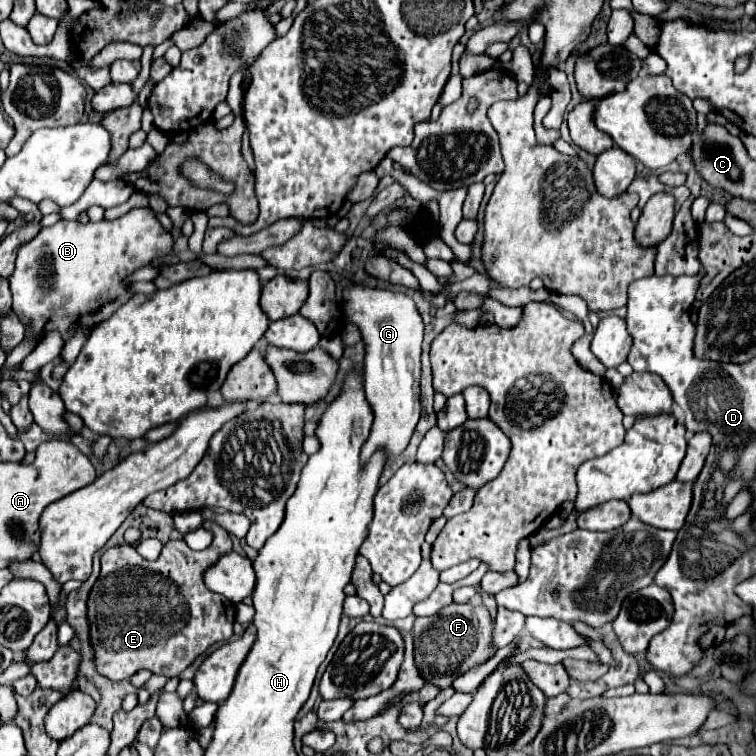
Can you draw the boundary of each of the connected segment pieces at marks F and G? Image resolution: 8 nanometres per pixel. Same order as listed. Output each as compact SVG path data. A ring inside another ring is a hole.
M448 605L444 607L438 615L432 617L418 617L414 623L414 655L416 655L416 665L420 667L422 677L426 681L438 685L438 687L450 687L452 681L468 671L470 667L476 667L484 661L490 659L490 629L492 629L492 619L488 615L488 609L484 605Z
M352 283L342 291L344 317L358 325L364 341L364 395L374 411L374 425L366 439L360 459L370 461L376 451L384 451L386 459L398 457L410 443L422 413L420 401L420 355L424 339L424 323L416 303L402 291L372 289L364 283Z

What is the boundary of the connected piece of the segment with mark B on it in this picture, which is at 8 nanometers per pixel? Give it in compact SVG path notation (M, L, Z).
M132 209L120 219L114 219L114 221L102 219L98 223L86 223L86 225L78 221L60 219L52 227L40 229L38 237L22 245L22 249L18 251L16 271L10 277L10 289L14 297L12 309L24 325L28 323L34 325L34 331L36 335L40 335L40 339L52 329L60 329L64 339L68 339L72 329L78 325L92 327L94 315L106 303L116 305L118 297L120 297L120 303L122 301L126 303L130 299L130 293L128 293L128 287L122 285L122 279L130 275L132 271L144 265L150 265L152 259L164 257L166 253L170 253L170 249L172 249L172 237L166 229L162 229L152 209Z

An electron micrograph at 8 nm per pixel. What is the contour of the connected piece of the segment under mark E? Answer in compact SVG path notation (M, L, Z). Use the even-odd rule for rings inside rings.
M205 521L206 529L214 533L214 541L204 551L192 551L182 539L164 543L164 549L156 561L148 561L138 555L134 545L118 545L102 555L102 573L90 593L88 599L88 619L90 619L90 637L96 651L98 671L112 679L122 681L138 673L140 669L148 669L156 675L176 677L180 675L198 655L202 655L208 647L220 641L228 641L232 637L232 623L236 615L236 605L210 591L204 583L204 573L218 561L224 553L232 551L232 541L224 527L218 523Z

